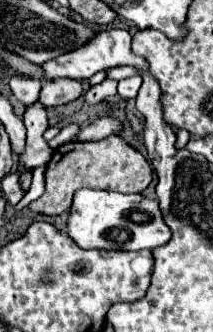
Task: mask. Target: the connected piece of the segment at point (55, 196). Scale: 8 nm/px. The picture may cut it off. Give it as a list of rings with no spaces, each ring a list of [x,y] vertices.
[[[109,135],[95,143],[71,141],[55,151],[45,173],[47,189],[43,197],[39,197],[29,205],[29,209],[45,215],[61,215],[71,207],[75,191],[81,187],[107,189],[119,193],[141,193],[143,189],[147,189],[151,179],[153,179],[153,169],[149,167],[147,159],[127,141],[123,141],[119,135]]]

